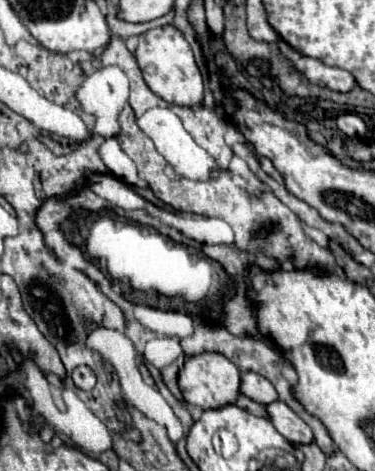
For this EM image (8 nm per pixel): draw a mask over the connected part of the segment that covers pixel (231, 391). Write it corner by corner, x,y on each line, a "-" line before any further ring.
201,352
185,358
185,364
177,376
177,384
185,402
195,404
201,410
221,408
221,404
233,404
239,396
239,370
229,358
219,352

